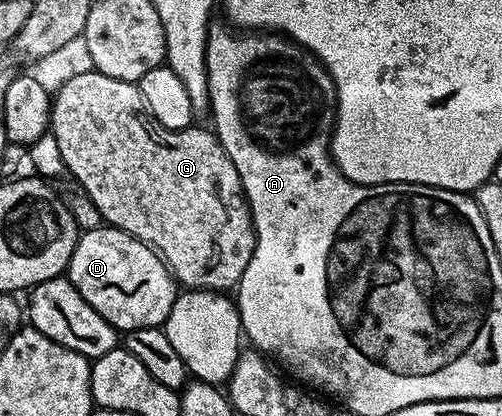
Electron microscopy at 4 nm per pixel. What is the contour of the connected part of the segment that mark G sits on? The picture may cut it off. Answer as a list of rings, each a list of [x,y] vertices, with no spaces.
[[[94,69],[86,70],[80,75],[69,76],[60,85],[59,92],[57,90],[54,92],[51,105],[49,134],[57,137],[57,146],[61,148],[61,157],[65,157],[68,176],[72,180],[75,178],[83,186],[80,187],[82,194],[87,195],[89,201],[93,201],[93,205],[97,205],[100,220],[106,226],[121,229],[125,233],[137,237],[143,243],[148,243],[161,256],[172,275],[175,276],[176,284],[196,291],[218,291],[220,293],[227,293],[238,288],[239,278],[245,273],[255,248],[255,226],[251,220],[251,206],[248,205],[247,199],[243,196],[241,177],[237,173],[233,161],[229,161],[229,157],[220,145],[214,130],[208,129],[206,126],[204,126],[205,128],[198,127],[198,125],[186,127],[183,131],[170,131],[164,127],[158,127],[148,115],[136,84],[117,81],[117,77],[105,77],[105,73]]]

